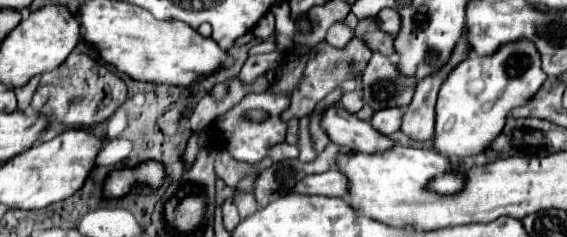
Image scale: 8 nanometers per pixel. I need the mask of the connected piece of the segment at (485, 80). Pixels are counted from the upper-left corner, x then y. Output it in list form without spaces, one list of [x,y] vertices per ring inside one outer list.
[[[520,39],[516,43],[506,43],[492,55],[470,55],[468,59],[460,61],[444,79],[438,101],[436,101],[436,127],[434,127],[434,151],[444,155],[450,161],[448,171],[434,175],[432,183],[428,183],[428,191],[438,191],[438,195],[456,195],[464,189],[464,171],[466,171],[466,159],[476,157],[484,151],[490,149],[492,141],[500,135],[500,131],[506,125],[506,117],[510,115],[512,109],[526,105],[532,101],[532,95],[540,91],[548,75],[544,75],[540,67],[540,53],[536,51],[534,43],[530,39]]]

